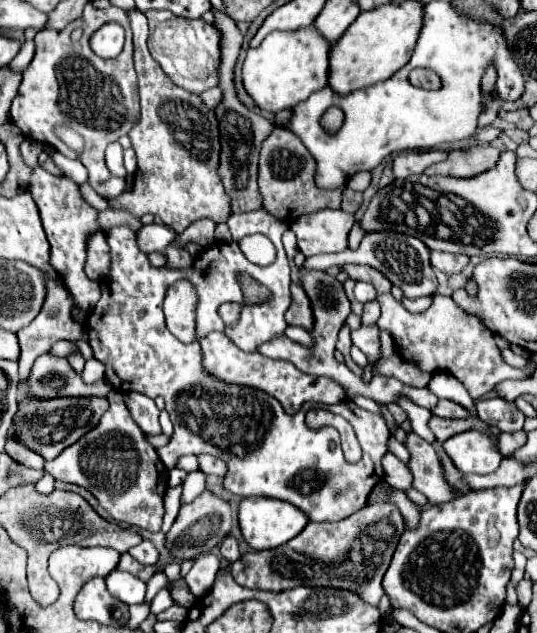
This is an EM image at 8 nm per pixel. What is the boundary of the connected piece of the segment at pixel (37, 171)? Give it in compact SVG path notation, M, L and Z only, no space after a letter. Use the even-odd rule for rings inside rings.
M25 138L21 144L21 158L23 162L31 168L31 178L29 178L29 192L33 194L33 200L39 208L39 216L47 234L47 240L51 244L51 264L53 268L63 276L67 290L71 292L75 304L89 312L91 306L95 306L101 298L101 284L95 280L89 280L85 276L85 260L87 260L87 240L89 234L101 230L99 222L97 222L97 210L93 206L89 206L79 190L79 184L75 184L73 180L65 178L65 176L53 176L49 172L45 172L37 159L43 151L43 144Z

